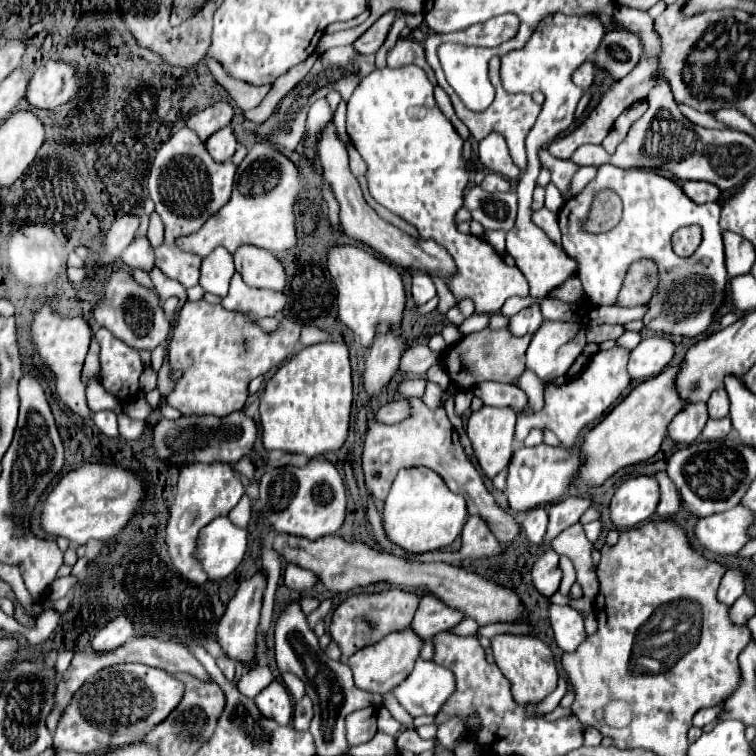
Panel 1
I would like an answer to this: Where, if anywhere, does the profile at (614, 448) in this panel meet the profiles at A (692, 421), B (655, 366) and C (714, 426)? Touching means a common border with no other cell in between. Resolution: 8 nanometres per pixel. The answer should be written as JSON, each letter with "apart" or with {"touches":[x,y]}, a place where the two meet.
{"A":{"touches":[673,418]},"B":{"touches":[657,374]},"C":"apart"}

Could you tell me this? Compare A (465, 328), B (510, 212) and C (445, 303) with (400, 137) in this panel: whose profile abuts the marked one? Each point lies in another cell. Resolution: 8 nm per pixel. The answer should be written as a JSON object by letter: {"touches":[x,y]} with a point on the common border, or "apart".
{"A":{"touches":[482,313]},"B":{"touches":[462,198]},"C":{"touches":[452,293]}}

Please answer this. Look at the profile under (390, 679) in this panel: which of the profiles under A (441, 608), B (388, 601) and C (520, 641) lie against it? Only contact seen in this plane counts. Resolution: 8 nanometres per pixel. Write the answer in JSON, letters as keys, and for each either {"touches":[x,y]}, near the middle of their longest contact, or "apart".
{"A":{"touches":[416,633]},"B":{"touches":[377,643]},"C":"apart"}

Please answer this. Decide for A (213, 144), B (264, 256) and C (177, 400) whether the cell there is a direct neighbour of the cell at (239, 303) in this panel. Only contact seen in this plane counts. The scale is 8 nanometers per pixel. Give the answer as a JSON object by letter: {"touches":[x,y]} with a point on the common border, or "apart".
{"A":"apart","B":{"touches":[253,286]},"C":{"touches":[238,311]}}

